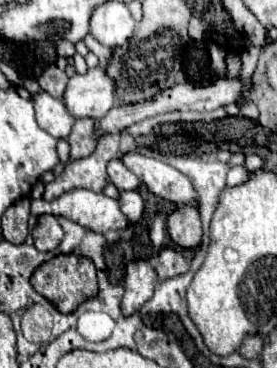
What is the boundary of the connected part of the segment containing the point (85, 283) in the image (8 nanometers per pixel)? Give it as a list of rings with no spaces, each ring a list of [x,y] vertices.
[[[70,253],[70,255],[56,255],[54,259],[42,263],[34,271],[30,283],[42,297],[46,297],[62,313],[76,311],[76,307],[80,303],[84,303],[90,297],[96,297],[96,293],[98,293],[98,281],[96,281],[96,267],[94,267],[94,263],[90,259],[78,257],[74,253]]]

